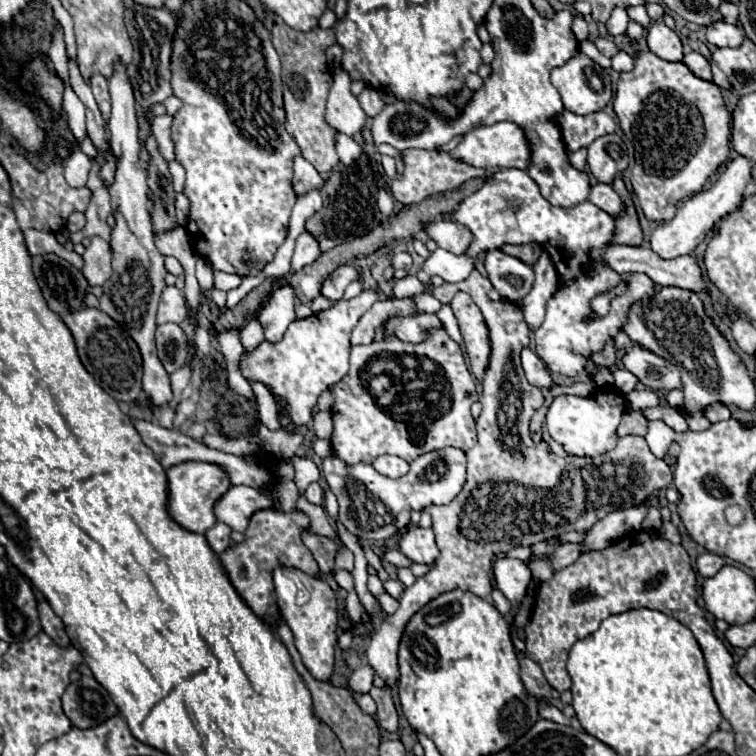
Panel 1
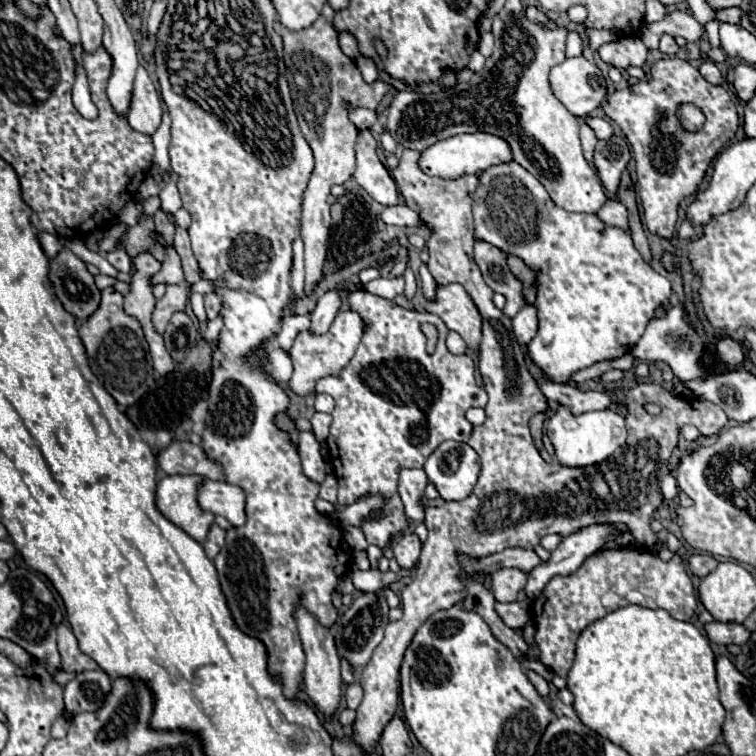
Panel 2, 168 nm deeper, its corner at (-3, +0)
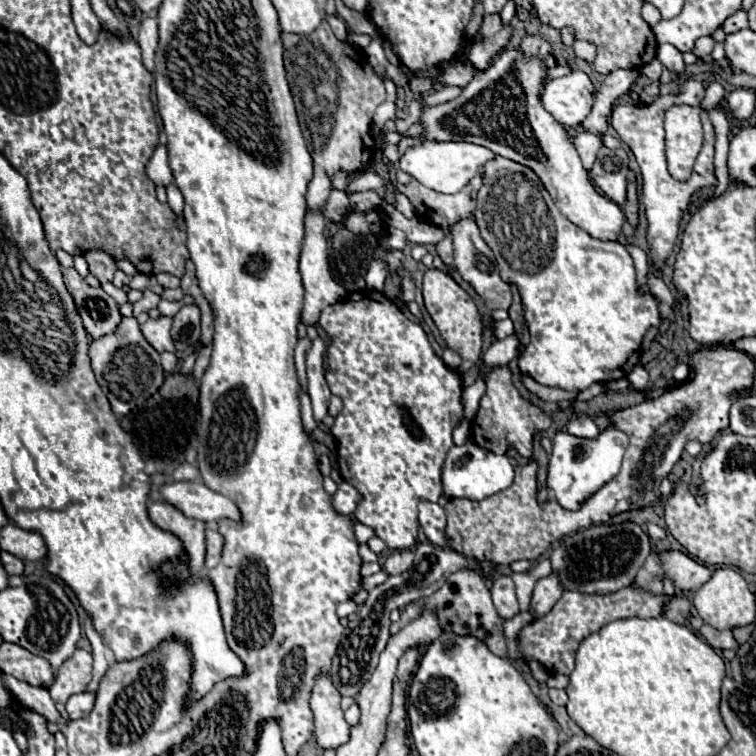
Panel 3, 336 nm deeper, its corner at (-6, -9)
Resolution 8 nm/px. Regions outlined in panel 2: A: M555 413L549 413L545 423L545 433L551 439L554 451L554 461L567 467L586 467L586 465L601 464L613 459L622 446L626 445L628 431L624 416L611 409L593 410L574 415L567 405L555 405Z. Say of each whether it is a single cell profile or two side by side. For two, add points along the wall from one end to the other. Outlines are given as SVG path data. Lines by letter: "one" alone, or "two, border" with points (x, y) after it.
A: one

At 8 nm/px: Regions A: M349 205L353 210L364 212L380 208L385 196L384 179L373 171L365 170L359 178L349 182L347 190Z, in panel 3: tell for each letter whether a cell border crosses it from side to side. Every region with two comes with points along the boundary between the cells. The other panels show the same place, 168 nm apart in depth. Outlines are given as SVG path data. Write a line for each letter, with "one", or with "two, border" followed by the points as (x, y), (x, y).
A: two, border (348, 195), (353, 192), (373, 189), (382, 197)

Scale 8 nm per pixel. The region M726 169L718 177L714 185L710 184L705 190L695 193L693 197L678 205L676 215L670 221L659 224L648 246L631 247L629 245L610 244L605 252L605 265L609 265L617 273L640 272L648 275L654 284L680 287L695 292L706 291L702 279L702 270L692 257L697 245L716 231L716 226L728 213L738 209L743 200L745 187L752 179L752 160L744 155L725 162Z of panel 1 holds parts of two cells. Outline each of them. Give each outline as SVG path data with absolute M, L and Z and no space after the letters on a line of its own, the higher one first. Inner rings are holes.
M738 154L737 157L725 164L724 173L718 177L714 185L708 185L705 190L695 193L693 197L680 203L673 219L662 222L654 229L648 245L652 251L664 259L692 254L697 245L700 245L704 240L708 241L708 237L716 231L716 226L721 219L740 207L745 187L752 179L753 162L748 157Z
M610 244L605 252L605 265L609 265L617 273L640 272L648 275L654 284L664 286L680 287L695 292L706 291L702 279L702 270L696 261L696 257L680 255L672 259L664 259L648 246L631 247L629 245Z

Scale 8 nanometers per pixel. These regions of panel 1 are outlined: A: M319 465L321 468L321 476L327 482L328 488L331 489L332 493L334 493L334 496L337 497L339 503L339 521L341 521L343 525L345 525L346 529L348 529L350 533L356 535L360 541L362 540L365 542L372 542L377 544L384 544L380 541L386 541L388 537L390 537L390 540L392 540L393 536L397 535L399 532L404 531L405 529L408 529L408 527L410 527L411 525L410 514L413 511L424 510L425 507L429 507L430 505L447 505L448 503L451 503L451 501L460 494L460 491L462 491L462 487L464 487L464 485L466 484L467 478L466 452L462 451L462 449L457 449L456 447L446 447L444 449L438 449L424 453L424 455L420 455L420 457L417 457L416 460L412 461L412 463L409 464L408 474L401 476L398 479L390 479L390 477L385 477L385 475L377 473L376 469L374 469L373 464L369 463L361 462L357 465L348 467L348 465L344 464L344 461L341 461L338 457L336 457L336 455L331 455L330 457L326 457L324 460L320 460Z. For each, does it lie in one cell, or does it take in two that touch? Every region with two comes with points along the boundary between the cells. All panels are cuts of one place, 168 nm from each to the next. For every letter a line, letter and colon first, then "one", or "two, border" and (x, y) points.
A: one

